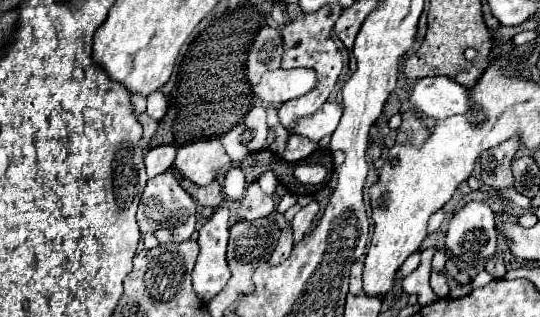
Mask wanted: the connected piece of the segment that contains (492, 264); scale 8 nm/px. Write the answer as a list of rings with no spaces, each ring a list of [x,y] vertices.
[[[494,254],[494,256],[490,256],[488,260],[486,260],[486,270],[490,272],[490,274],[494,274],[496,278],[502,278],[504,274],[506,274],[506,268],[504,268],[504,258],[502,258],[502,254]]]

